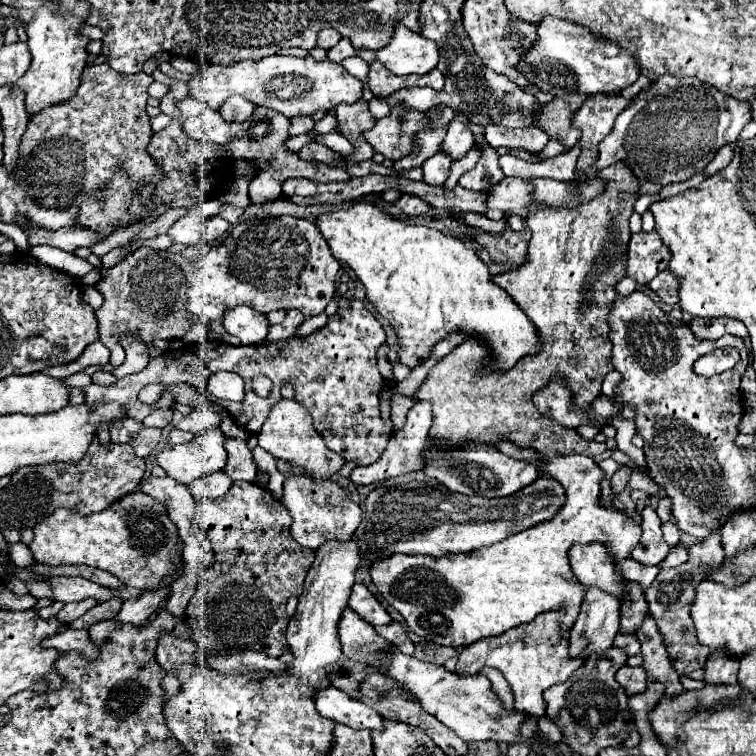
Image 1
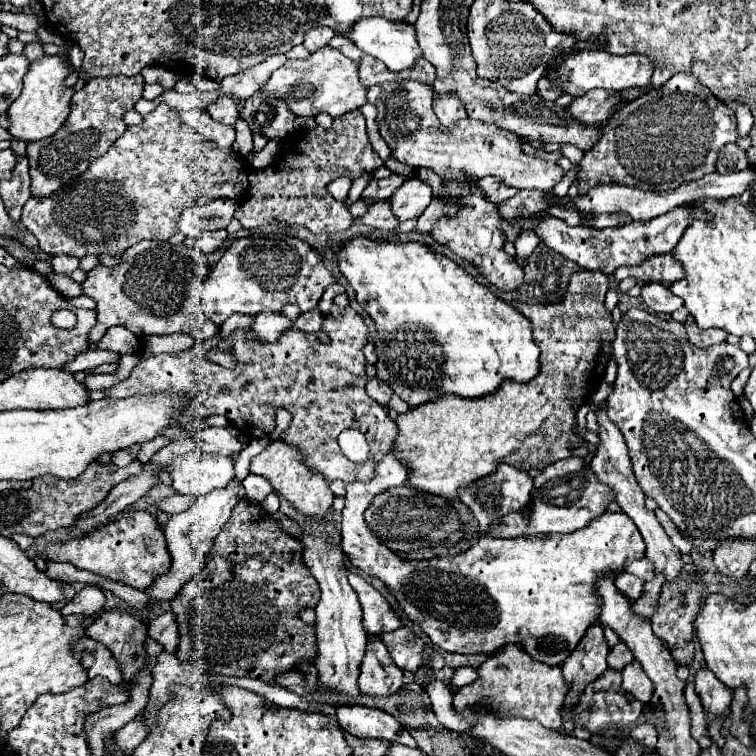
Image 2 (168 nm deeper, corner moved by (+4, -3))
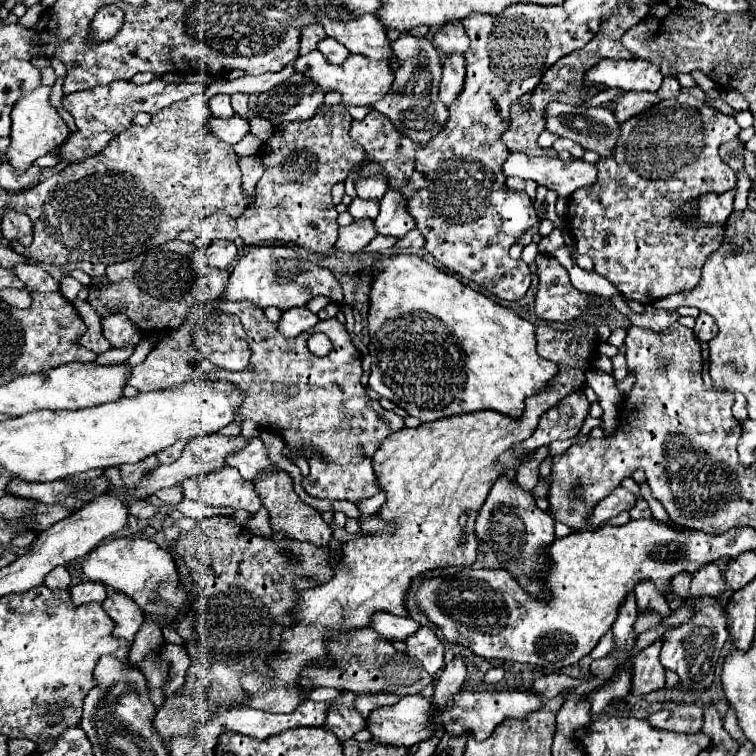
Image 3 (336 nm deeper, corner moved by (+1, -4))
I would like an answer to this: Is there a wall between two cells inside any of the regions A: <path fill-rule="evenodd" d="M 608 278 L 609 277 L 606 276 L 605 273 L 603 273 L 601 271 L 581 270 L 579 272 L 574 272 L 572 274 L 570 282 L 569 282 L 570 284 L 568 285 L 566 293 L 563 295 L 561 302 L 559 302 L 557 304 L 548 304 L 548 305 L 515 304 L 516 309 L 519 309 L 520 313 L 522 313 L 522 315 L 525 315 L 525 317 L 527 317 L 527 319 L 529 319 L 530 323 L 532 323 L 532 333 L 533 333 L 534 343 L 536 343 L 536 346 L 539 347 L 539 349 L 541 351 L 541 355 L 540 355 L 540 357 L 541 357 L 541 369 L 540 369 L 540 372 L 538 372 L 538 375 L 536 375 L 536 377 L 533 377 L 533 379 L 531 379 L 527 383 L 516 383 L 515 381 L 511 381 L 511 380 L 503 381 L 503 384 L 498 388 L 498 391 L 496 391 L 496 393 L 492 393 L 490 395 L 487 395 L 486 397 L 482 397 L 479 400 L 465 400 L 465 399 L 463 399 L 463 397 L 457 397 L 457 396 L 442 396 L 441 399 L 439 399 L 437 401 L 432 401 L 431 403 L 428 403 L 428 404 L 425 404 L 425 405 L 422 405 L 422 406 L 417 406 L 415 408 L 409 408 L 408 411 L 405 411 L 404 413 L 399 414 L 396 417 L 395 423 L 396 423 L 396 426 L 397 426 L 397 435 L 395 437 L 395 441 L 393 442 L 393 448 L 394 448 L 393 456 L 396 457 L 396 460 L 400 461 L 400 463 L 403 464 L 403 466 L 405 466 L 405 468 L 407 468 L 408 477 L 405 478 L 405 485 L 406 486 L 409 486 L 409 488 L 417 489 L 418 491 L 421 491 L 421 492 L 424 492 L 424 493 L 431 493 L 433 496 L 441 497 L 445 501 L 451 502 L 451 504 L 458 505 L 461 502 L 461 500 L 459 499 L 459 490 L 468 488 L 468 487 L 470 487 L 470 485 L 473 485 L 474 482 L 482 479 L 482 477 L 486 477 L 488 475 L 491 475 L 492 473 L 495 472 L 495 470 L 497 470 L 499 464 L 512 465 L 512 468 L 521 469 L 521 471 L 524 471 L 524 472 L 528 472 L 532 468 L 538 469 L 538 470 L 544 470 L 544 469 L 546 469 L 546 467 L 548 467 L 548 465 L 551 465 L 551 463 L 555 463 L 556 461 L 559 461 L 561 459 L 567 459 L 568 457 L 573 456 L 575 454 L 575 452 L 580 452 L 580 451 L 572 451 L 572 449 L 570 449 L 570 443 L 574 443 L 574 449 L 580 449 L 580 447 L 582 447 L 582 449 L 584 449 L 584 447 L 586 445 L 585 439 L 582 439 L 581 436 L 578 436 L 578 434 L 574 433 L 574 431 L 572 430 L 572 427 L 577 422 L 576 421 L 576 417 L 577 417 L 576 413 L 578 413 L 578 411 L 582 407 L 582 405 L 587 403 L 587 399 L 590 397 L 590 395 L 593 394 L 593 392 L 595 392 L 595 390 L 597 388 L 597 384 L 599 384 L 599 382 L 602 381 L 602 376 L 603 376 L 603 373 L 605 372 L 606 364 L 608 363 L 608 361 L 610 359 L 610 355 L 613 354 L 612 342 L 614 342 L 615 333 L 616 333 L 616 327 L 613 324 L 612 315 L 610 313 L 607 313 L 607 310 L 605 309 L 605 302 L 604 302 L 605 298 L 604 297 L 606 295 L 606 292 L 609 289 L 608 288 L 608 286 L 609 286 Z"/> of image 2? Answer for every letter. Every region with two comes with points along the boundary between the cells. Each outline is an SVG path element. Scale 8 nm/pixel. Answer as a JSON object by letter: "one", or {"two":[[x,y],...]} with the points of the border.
{"A":"one"}

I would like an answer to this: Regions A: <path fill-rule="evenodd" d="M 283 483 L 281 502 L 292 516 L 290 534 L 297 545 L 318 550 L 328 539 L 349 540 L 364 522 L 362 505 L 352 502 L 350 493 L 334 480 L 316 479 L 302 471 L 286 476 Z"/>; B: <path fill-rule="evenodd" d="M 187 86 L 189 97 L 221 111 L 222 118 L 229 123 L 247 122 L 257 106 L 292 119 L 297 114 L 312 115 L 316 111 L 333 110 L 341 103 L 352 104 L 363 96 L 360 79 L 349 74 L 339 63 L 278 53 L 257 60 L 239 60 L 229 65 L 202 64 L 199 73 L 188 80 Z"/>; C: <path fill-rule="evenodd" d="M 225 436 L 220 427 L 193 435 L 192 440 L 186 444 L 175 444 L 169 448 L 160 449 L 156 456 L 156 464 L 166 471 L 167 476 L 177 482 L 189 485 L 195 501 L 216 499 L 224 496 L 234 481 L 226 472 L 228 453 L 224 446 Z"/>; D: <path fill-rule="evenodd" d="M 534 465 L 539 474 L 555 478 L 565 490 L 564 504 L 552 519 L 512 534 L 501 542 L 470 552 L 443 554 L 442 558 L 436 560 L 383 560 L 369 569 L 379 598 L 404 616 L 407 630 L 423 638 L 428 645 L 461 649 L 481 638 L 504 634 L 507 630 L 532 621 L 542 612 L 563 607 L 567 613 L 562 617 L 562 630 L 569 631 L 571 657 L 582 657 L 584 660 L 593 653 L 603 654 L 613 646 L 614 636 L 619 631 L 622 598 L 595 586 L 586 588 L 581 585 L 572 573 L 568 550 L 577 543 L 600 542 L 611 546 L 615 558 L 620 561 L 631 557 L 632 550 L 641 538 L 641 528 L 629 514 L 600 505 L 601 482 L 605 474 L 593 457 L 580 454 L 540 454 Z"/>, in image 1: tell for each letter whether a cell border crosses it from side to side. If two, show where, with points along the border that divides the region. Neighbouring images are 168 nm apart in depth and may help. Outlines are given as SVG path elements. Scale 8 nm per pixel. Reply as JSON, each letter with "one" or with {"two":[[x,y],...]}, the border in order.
{"A":"one","B":{"two":[[256,106],[243,96],[235,95],[229,97],[221,105],[221,110]]},"C":{"two":[[224,469],[201,475],[188,484]]},"D":{"two":[[586,588],[578,613],[569,631]]}}

